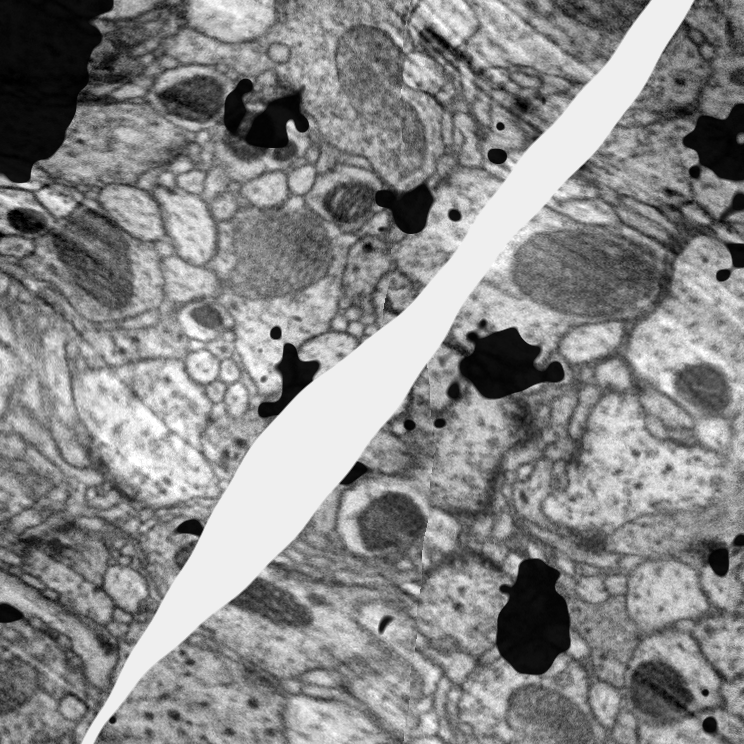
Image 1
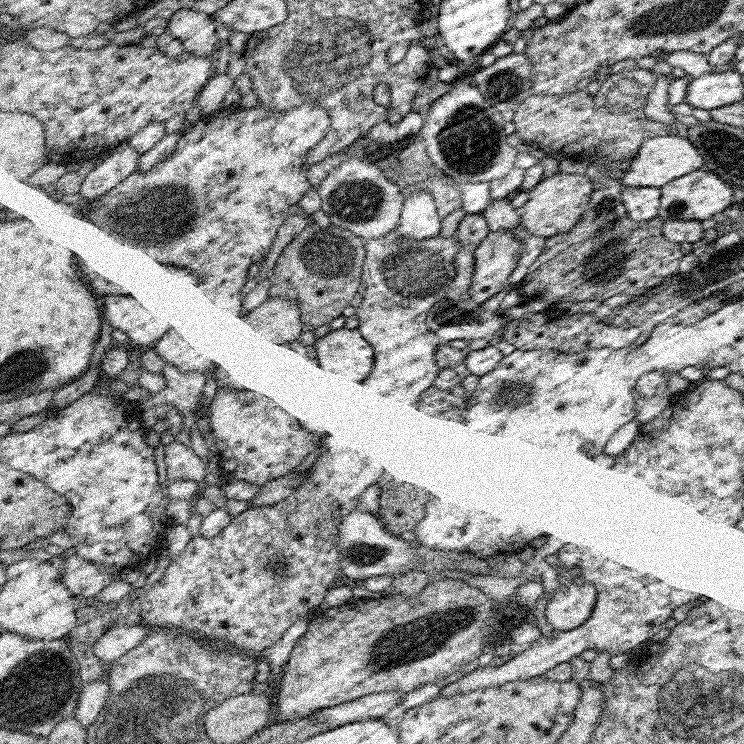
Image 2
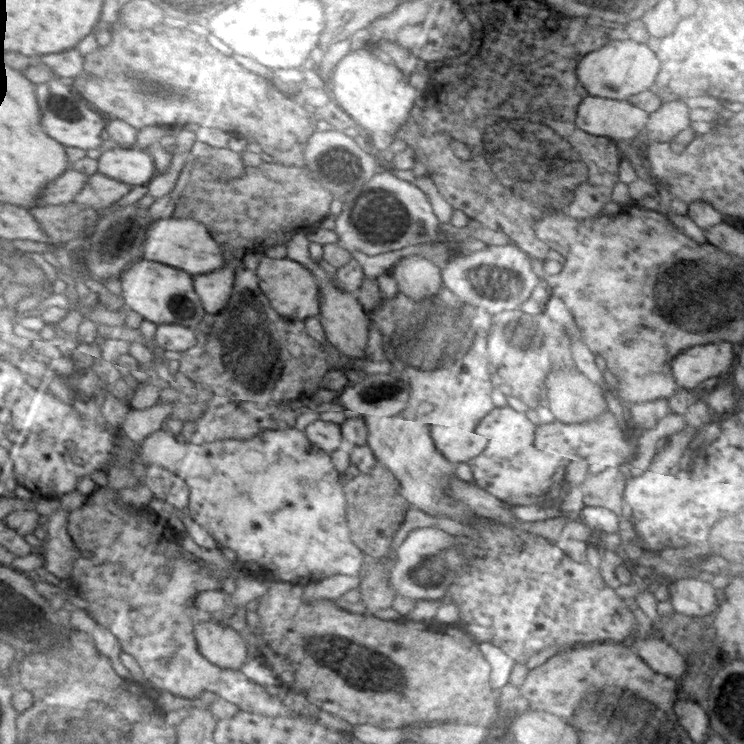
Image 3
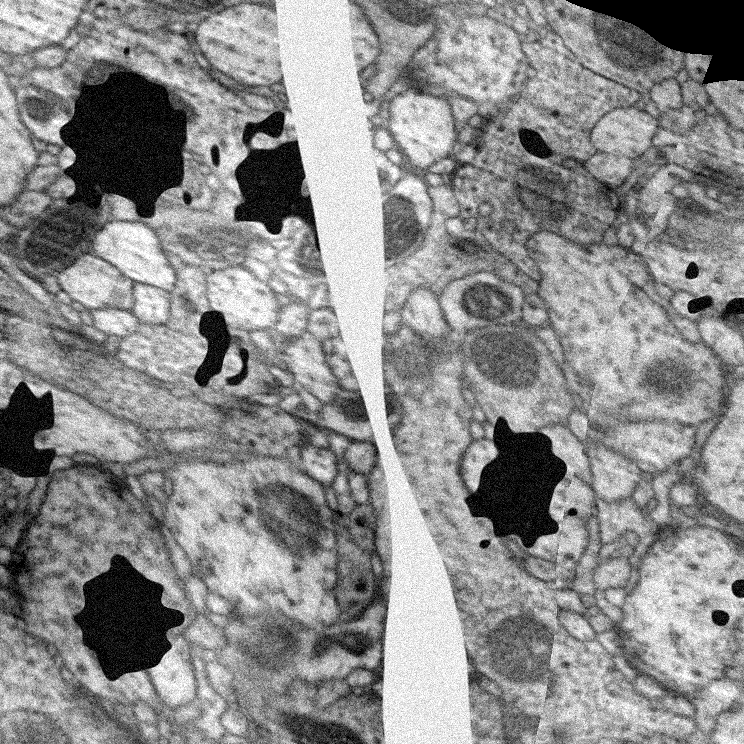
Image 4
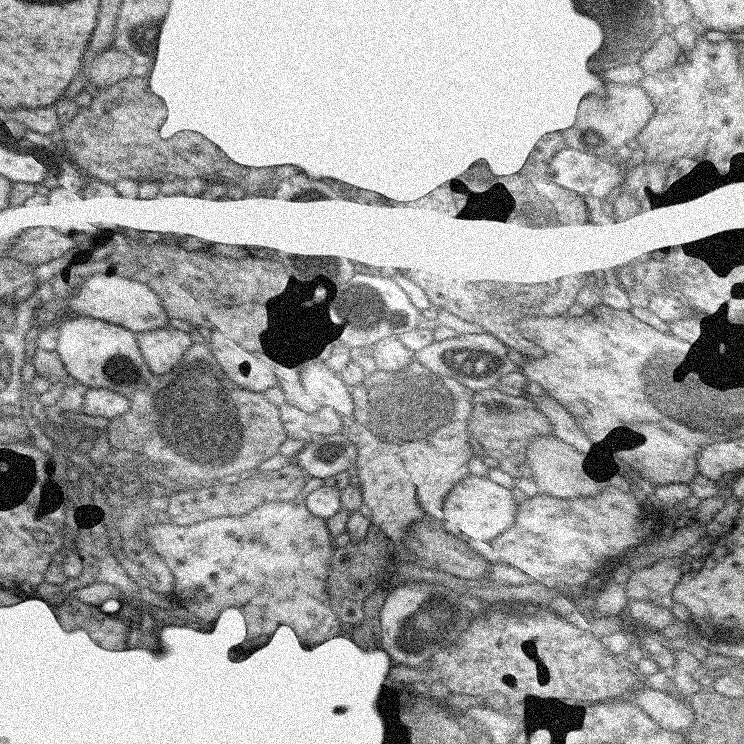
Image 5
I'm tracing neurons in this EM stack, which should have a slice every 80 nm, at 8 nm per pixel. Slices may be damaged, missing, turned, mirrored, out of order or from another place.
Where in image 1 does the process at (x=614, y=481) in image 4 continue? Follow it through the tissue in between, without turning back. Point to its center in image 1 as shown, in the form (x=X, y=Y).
(x=512, y=268)

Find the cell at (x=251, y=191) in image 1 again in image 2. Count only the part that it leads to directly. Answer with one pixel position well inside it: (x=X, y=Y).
(x=421, y=217)

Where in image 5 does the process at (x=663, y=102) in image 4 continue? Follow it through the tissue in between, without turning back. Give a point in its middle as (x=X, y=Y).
(x=662, y=53)

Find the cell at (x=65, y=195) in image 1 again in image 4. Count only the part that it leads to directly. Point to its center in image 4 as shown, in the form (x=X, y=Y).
(x=150, y=300)

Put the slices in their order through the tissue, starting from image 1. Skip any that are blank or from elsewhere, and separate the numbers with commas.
1, 5, 3, 2, 4

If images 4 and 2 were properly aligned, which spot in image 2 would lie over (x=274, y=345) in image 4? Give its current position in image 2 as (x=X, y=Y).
(x=522, y=251)

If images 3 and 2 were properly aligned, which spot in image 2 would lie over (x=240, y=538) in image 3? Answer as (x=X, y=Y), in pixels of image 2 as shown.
(x=580, y=443)

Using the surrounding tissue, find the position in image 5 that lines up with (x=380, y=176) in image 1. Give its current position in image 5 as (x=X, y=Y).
(x=511, y=345)

